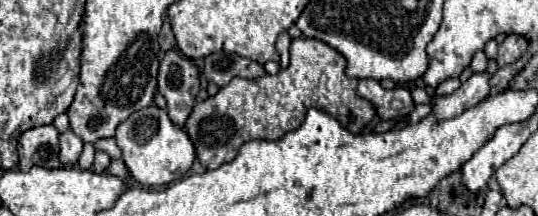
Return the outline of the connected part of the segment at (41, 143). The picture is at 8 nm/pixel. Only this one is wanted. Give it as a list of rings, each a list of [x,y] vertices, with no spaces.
[[[54,125],[32,127],[18,137],[18,169],[28,171],[30,167],[58,169],[62,167],[58,159],[58,131]]]

